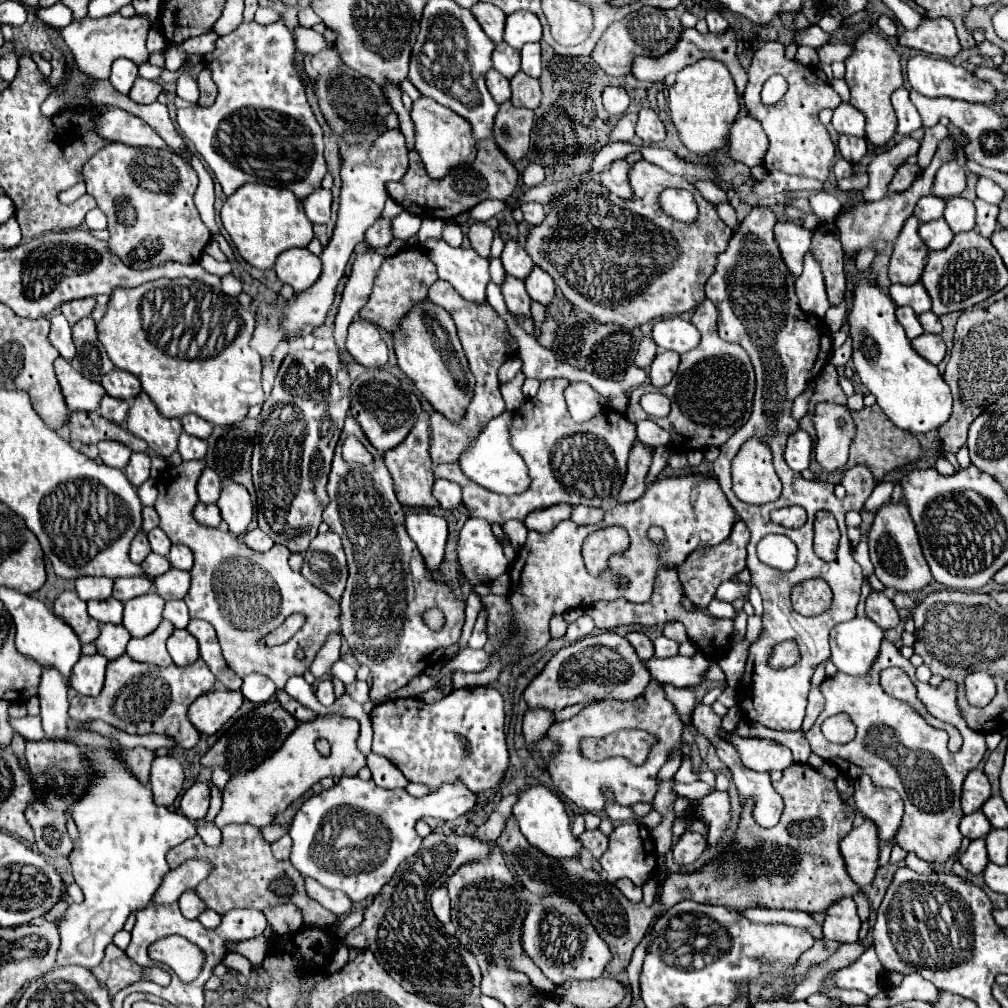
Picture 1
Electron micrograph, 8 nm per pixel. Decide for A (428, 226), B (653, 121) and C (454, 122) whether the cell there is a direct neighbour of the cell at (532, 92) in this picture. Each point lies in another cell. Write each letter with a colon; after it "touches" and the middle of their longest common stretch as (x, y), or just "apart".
A: apart
B: apart
C: apart

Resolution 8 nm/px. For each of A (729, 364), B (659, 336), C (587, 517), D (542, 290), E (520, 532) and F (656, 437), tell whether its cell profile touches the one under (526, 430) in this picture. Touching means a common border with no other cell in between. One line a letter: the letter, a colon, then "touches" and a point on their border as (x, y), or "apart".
A: touches (628, 420)
B: apart
C: touches (590, 506)
D: apart
E: touches (514, 519)
F: touches (636, 432)

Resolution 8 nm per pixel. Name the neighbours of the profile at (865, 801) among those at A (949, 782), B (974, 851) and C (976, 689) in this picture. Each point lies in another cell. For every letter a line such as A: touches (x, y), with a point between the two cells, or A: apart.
A: touches (892, 789)
B: apart
C: apart

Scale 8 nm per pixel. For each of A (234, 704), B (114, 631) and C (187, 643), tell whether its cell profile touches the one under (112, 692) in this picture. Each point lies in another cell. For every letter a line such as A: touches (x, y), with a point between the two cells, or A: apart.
A: touches (188, 708)
B: touches (117, 657)
C: touches (185, 665)

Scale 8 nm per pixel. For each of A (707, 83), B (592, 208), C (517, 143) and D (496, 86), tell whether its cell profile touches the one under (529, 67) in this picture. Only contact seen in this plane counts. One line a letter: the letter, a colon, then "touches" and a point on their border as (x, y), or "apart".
A: apart
B: apart
C: apart
D: apart

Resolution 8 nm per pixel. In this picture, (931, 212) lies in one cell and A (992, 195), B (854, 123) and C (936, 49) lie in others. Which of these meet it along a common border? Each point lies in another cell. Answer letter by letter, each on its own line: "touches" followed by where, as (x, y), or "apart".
A: apart
B: apart
C: apart

